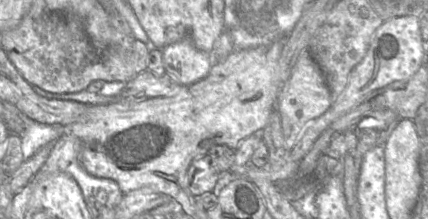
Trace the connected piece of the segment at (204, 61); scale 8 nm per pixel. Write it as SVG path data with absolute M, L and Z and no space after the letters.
M182 40L162 49L165 73L179 84L190 85L205 78L213 64L211 53L199 50L191 41Z

